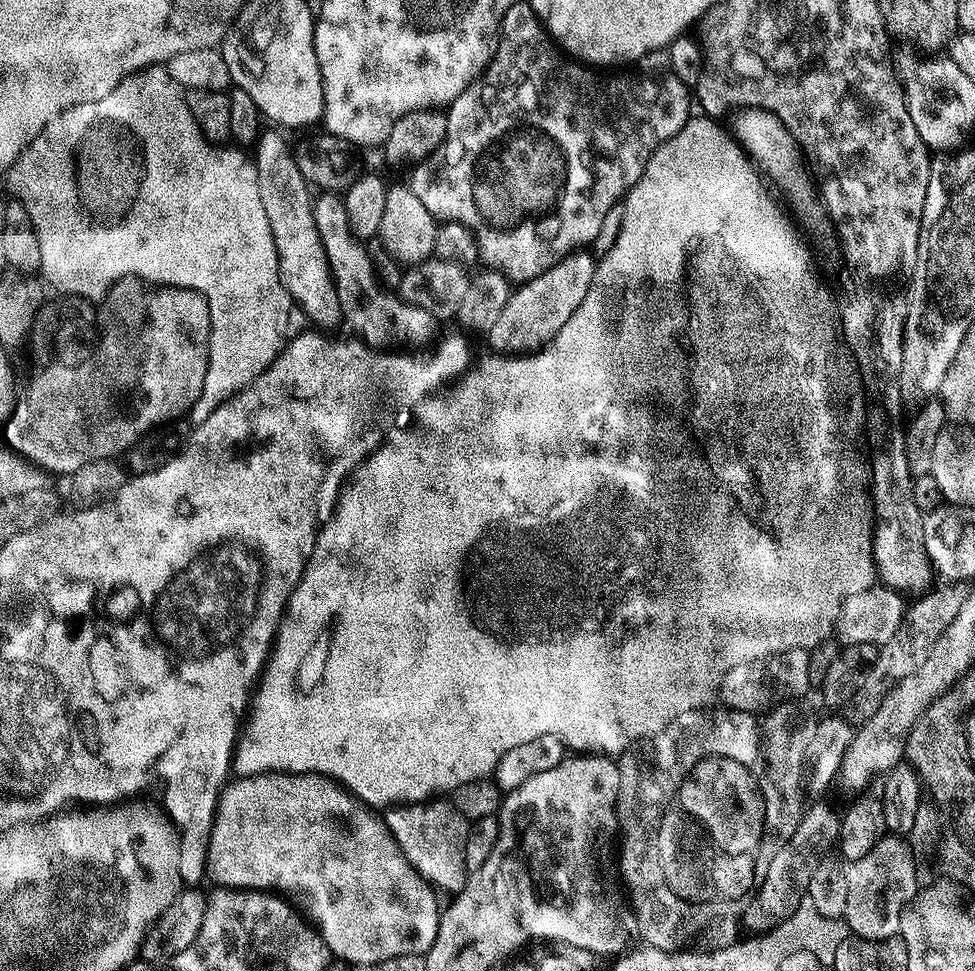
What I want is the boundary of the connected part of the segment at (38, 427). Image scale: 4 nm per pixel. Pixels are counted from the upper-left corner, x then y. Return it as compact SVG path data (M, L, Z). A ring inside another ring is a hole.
M127 276L112 285L108 295L102 301L102 307L104 307L104 313L101 314L100 320L104 323L104 333L100 336L100 345L97 346L96 353L85 364L76 364L73 368L68 364L49 363L44 368L46 369L45 372L37 374L32 385L28 388L28 393L25 396L23 393L22 403L15 409L6 425L6 432L8 432L9 438L12 439L12 442L10 441L11 447L27 459L44 467L47 471L52 470L71 474L77 472L82 466L86 466L86 462L110 460L119 457L145 434L164 426L159 426L159 424L164 424L167 420L174 419L175 416L183 417L188 409L194 406L198 394L202 394L204 389L206 370L208 369L208 347L210 346L210 306L205 296L198 294L192 288L153 286L136 276Z

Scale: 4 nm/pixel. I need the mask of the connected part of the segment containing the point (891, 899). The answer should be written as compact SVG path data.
M895 834L885 835L878 841L874 850L866 854L866 858L851 861L846 868L846 910L842 919L848 924L848 931L853 937L861 940L884 942L887 936L895 937L900 930L900 916L904 913L904 906L916 895L916 868L917 857L912 855L912 849L907 839Z

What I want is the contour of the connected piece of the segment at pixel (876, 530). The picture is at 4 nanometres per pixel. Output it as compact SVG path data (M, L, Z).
M876 444L872 448L873 456L870 456L870 512L874 517L872 526L872 562L875 575L879 583L885 588L892 588L893 591L901 594L916 592L912 594L924 594L933 587L934 569L932 561L928 558L928 552L924 549L924 521L922 514L914 506L911 495L900 489L896 481L896 468L892 465L892 456Z

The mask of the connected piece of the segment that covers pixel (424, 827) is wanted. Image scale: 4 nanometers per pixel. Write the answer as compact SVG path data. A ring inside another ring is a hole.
M421 802L409 804L399 809L400 816L387 817L386 823L394 833L404 857L416 867L416 871L433 886L444 886L455 894L464 887L466 869L464 853L458 847L458 840L452 835L467 833L470 824L462 814L452 811L448 802Z

